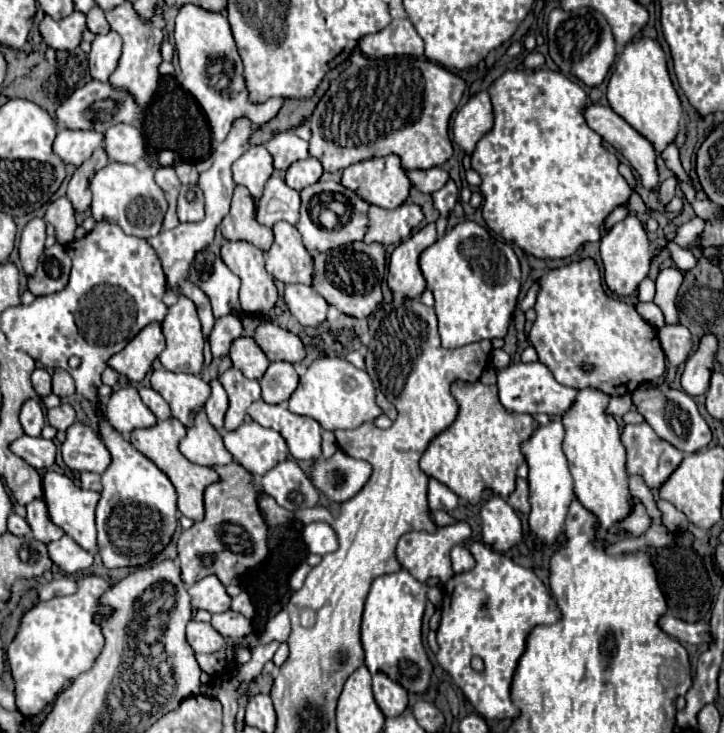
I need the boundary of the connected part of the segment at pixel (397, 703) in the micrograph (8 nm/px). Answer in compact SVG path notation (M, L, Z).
M376 673L372 677L372 689L374 689L374 699L378 707L386 717L396 717L404 713L408 705L408 693L398 681L390 679L384 673Z

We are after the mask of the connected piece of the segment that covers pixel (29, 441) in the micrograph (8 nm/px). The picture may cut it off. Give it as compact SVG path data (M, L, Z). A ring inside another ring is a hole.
M22 435L20 439L10 443L10 451L24 459L34 469L48 469L54 465L56 459L56 445L44 437L30 437Z

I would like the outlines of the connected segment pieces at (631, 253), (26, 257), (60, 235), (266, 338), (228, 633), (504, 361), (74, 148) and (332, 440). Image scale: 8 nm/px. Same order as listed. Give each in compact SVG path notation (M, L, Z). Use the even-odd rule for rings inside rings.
M628 213L622 221L618 221L610 233L606 233L602 237L602 245L600 245L600 253L602 253L602 261L604 261L604 279L606 285L618 293L618 295L632 295L636 291L636 287L640 285L640 281L648 275L650 269L650 243L648 243L648 235L644 229L644 223L638 219L638 215Z
M32 219L20 239L20 265L30 277L36 271L38 259L44 251L44 239L46 239L46 223L42 219Z
M60 197L50 203L44 221L56 229L56 241L60 245L68 245L74 241L74 231L78 225L74 219L74 209L66 197Z
M262 321L254 331L256 345L266 353L270 361L296 363L304 357L304 345L298 335L278 327L272 321Z
M236 611L212 615L212 627L224 637L246 637L250 633L250 621Z
M494 349L491 352L491 364L495 369L503 369L511 362L510 356L502 349Z
M60 129L54 141L54 153L64 163L82 165L94 153L94 149L102 145L102 141L104 141L104 133L98 131Z
M322 431L322 455L330 457L336 451L336 437L332 431Z

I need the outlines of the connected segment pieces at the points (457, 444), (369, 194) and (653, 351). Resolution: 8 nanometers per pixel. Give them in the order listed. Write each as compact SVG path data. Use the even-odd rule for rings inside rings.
M454 381L450 387L454 399L458 401L458 417L454 423L438 433L420 459L420 469L450 487L462 501L472 505L480 503L486 489L508 499L514 491L516 469L524 463L520 453L520 443L532 435L536 427L530 415L510 413L498 401L496 385L484 385L480 381Z
M396 155L350 165L342 171L342 185L352 189L368 205L384 209L406 203L412 187L404 169L400 169L400 157Z
M588 257L572 261L562 267L554 267L548 273L544 273L538 279L538 283L540 291L536 295L536 305L534 305L536 321L530 331L530 343L534 345L540 361L548 365L558 383L574 389L584 389L584 385L592 385L608 395L626 395L634 393L640 383L656 381L666 373L666 357L660 347L656 329L638 315L634 305L626 303L624 299L606 295L602 287L600 269L594 259ZM582 363L594 365L594 371L590 373L582 371L580 369Z

